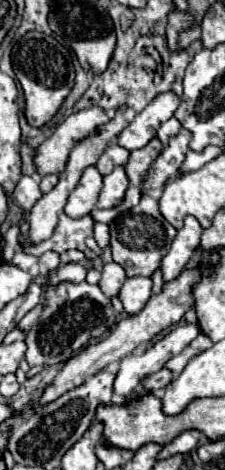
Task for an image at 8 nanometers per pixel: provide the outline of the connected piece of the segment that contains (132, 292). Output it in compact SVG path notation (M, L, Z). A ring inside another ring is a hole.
M130 277L120 289L120 301L126 315L136 315L152 295L150 277Z

